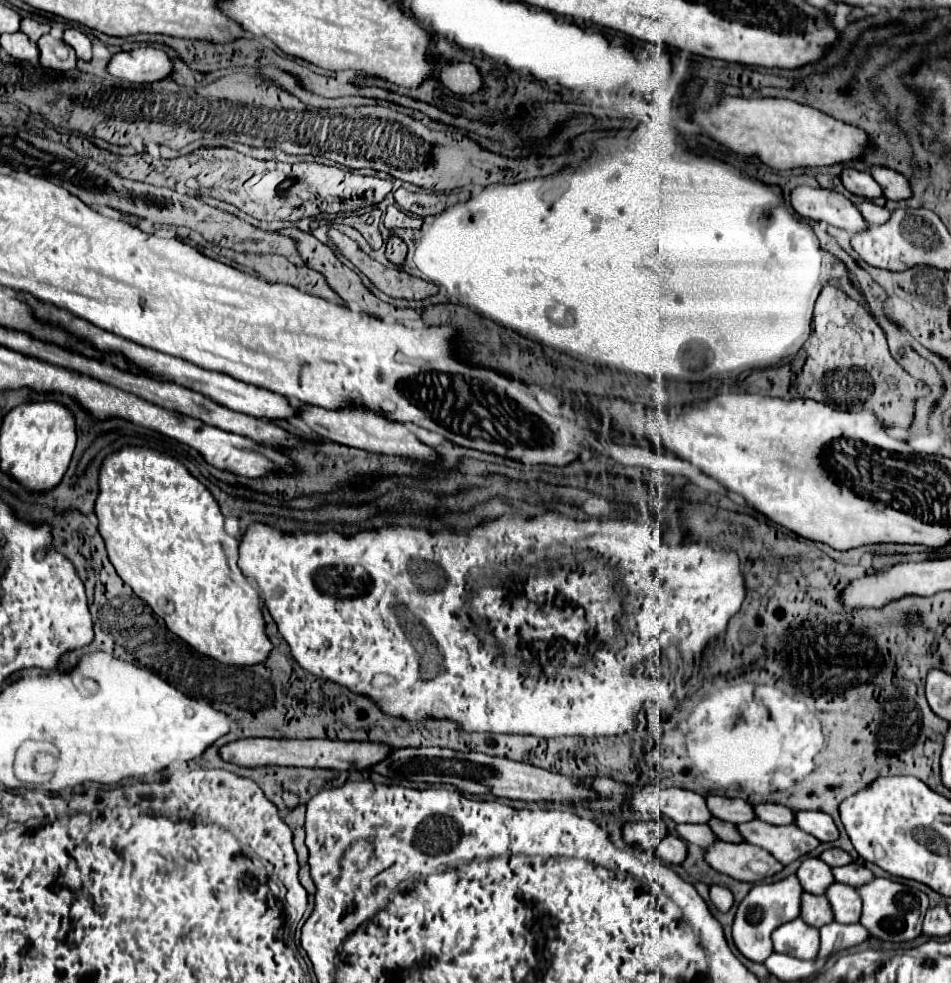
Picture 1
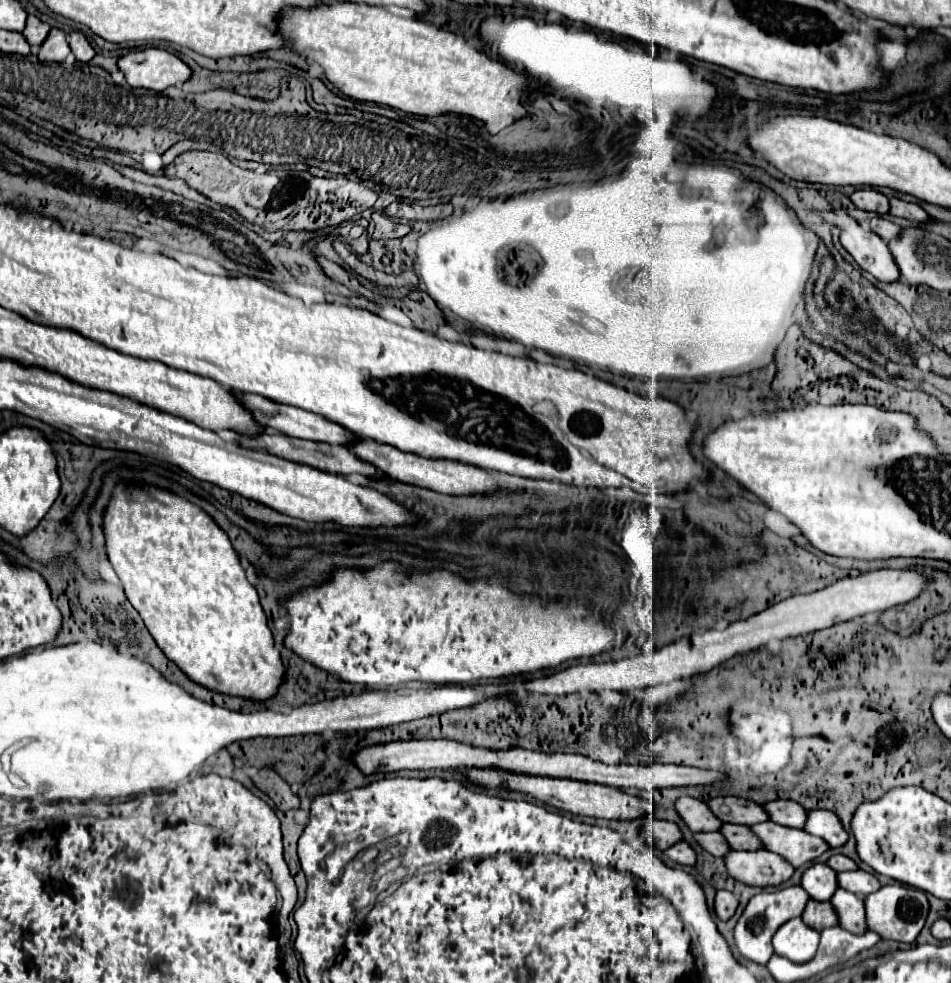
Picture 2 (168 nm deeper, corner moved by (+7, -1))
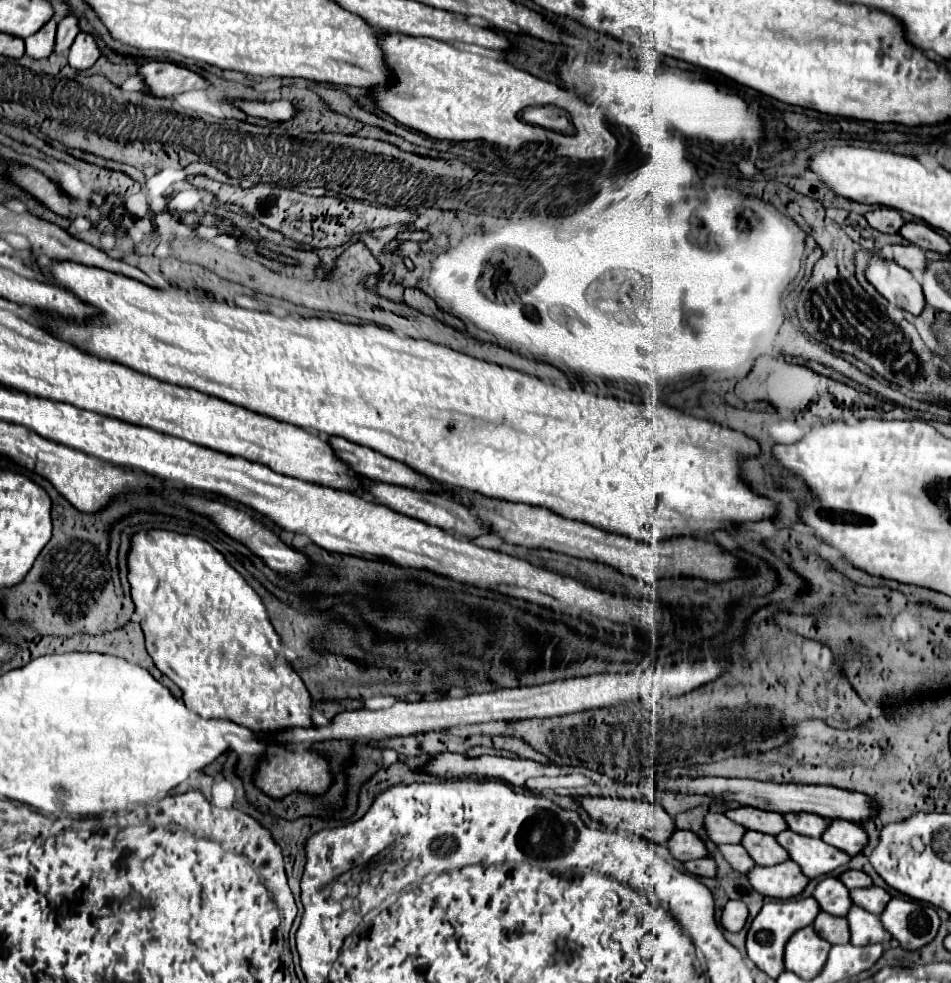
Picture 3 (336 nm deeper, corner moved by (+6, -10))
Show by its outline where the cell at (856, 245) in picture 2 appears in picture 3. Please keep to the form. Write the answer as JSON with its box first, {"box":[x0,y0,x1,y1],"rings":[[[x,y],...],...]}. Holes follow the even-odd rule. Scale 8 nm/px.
{"box":[866,259,926,315],"rings":[[[870,259],[866,267],[866,279],[876,287],[876,291],[886,297],[896,307],[920,315],[926,307],[926,299],[920,287],[920,281],[904,267],[896,263],[878,263],[878,259]]]}

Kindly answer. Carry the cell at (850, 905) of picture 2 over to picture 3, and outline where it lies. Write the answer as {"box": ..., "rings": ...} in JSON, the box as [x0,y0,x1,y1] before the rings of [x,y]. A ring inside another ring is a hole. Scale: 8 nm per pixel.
{"box":[848,905,892,945],"rings":[[[854,905],[848,913],[848,923],[850,923],[850,933],[852,933],[852,943],[854,945],[868,945],[868,943],[888,943],[892,935],[884,931],[880,925],[880,917],[864,911],[862,907]]]}

